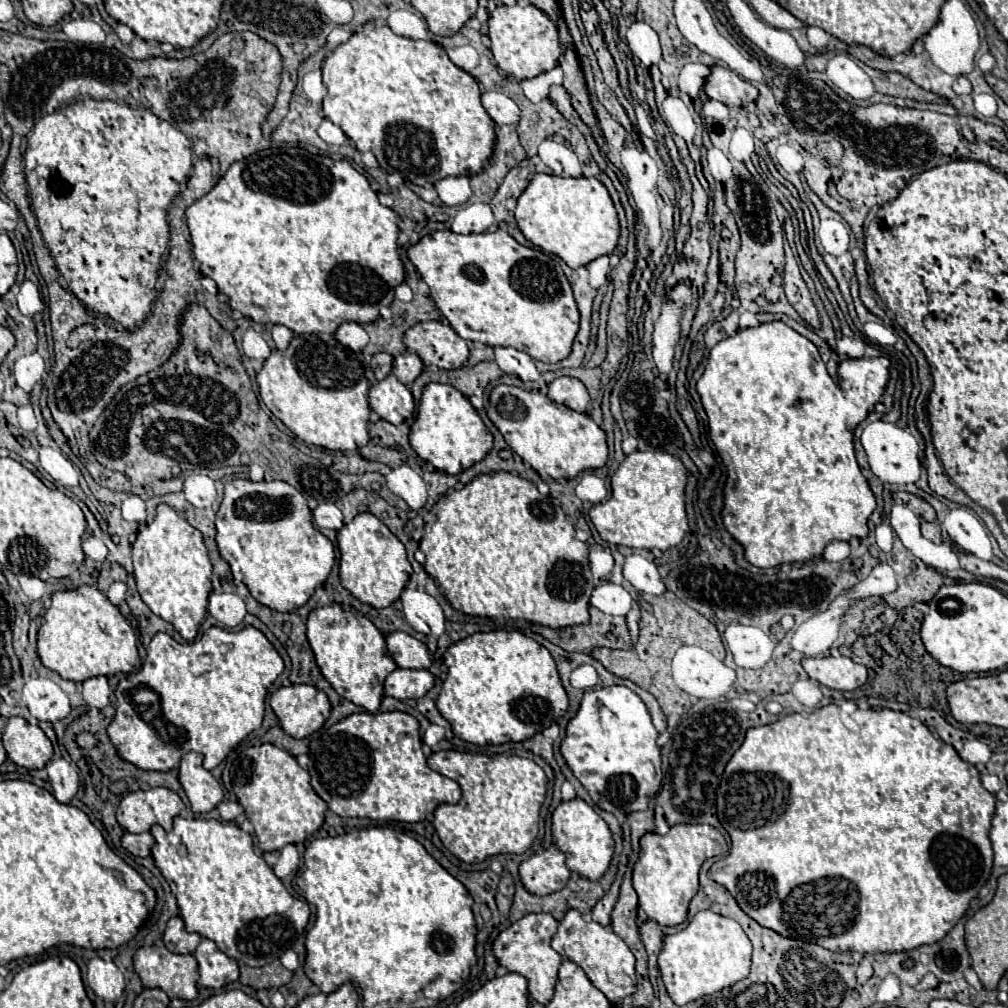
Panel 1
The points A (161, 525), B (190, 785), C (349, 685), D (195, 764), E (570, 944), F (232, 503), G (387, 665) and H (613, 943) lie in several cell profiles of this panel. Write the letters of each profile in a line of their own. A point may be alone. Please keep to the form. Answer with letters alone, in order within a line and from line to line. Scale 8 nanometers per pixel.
A
B D
C G
E H
F

